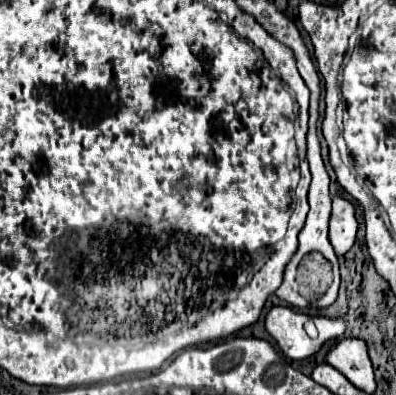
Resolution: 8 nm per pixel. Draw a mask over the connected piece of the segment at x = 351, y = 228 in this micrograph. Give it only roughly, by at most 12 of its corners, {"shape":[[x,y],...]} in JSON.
{"shape":[[334,197],[328,239],[338,257],[356,241],[354,207]]}

